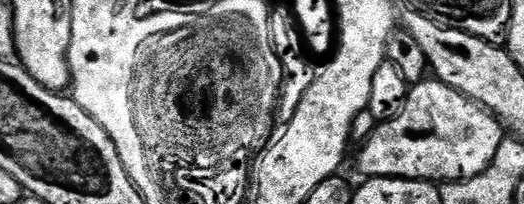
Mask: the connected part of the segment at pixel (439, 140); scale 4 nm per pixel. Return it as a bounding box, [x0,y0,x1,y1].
[356,79,506,183]

